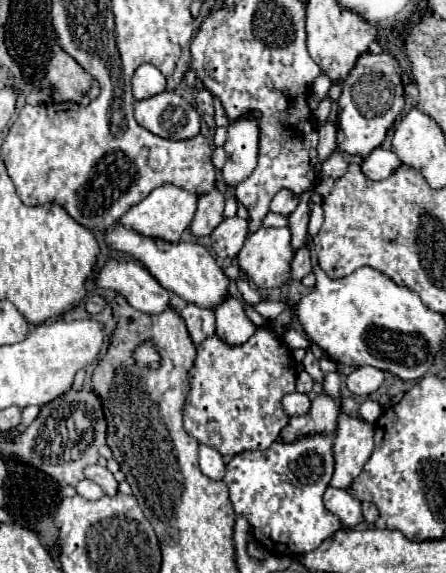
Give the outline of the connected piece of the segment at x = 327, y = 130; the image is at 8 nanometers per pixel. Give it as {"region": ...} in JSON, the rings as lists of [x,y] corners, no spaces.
{"region":[[[325,122],[321,128],[319,128],[319,146],[317,146],[317,156],[319,156],[319,164],[315,164],[315,172],[321,174],[321,164],[323,160],[327,160],[327,156],[331,156],[331,152],[335,150],[335,136],[337,136],[337,130],[331,122]]]}

